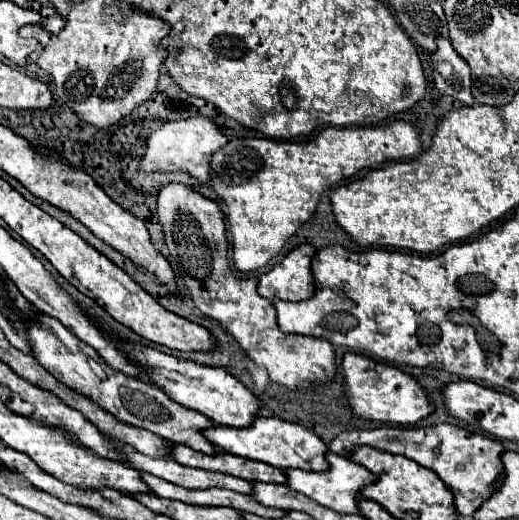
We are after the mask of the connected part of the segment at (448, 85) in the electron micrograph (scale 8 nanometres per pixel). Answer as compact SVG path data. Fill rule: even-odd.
M447 37L437 39L437 51L431 55L433 61L433 83L435 87L461 101L463 105L473 105L471 95L471 71L469 65L459 59Z

